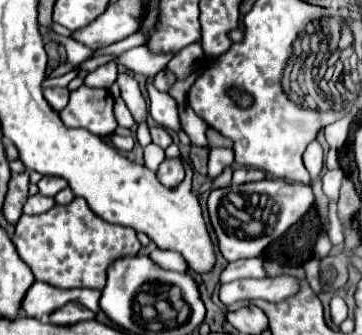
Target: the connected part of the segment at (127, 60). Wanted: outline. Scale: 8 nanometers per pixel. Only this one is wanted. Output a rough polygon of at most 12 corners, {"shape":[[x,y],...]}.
{"shape":[[147,44],[121,54],[119,64],[145,76],[165,70],[175,52]]}

